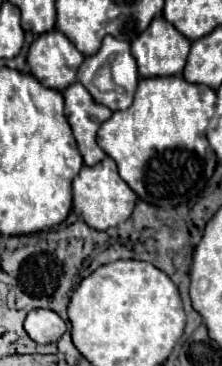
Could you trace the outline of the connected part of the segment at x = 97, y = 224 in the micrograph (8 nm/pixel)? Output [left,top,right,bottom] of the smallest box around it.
[72,157,138,231]

